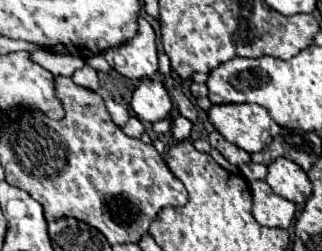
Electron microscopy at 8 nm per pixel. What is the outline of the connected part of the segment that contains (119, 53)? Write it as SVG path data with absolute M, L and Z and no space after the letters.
M141 16L139 32L133 40L103 52L105 60L129 80L143 80L157 74L157 42L155 30Z

